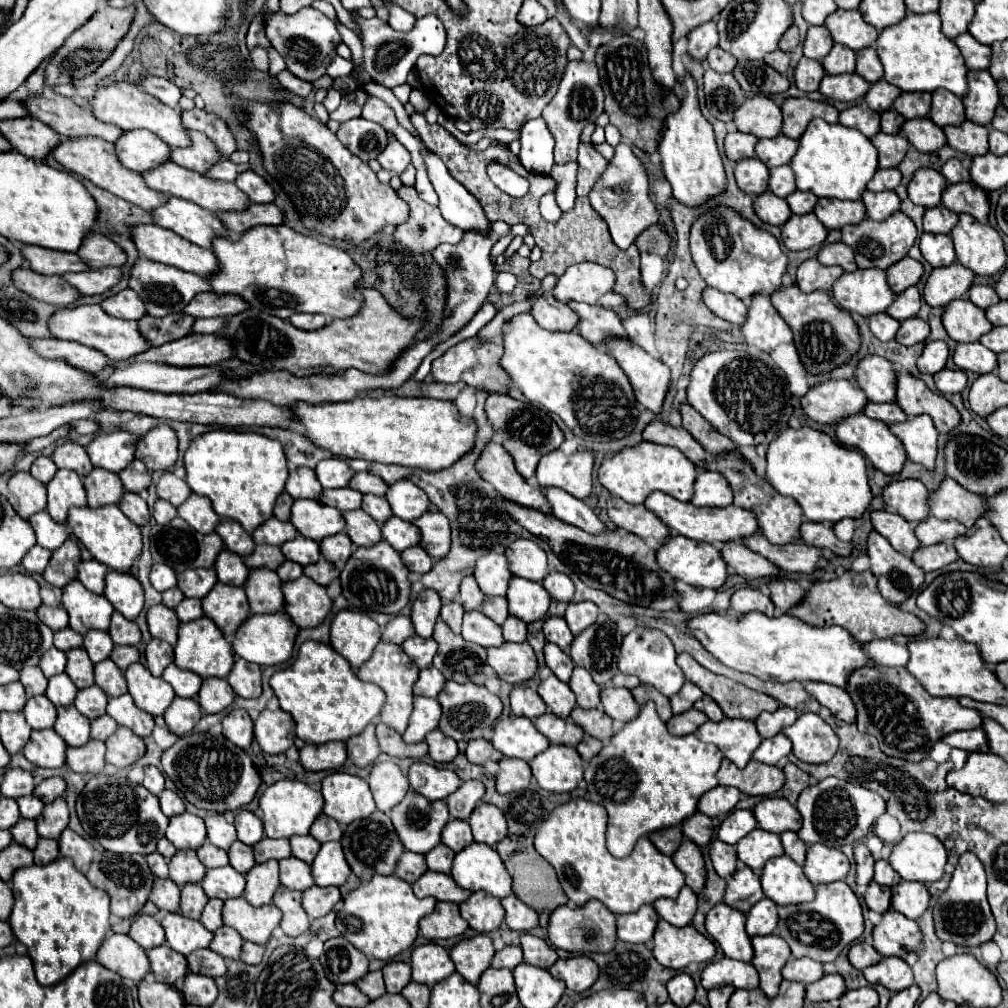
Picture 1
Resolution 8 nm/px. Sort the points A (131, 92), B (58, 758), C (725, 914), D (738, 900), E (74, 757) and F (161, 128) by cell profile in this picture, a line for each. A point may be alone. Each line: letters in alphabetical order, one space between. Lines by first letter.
A F
B
C
D
E

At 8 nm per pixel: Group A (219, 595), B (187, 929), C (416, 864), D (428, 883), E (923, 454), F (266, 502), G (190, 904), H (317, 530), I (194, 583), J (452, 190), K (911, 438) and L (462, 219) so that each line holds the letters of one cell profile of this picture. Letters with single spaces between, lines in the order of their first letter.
A
B
C
D
E K
F
G
H
I
J L

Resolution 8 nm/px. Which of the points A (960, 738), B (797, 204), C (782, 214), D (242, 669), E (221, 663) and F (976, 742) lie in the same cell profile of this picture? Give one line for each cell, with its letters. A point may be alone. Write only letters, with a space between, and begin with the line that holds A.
A F
B
C
D
E

